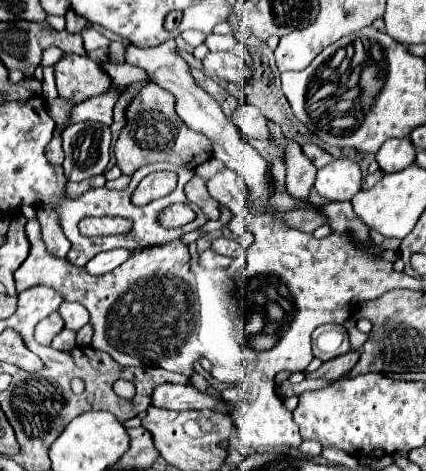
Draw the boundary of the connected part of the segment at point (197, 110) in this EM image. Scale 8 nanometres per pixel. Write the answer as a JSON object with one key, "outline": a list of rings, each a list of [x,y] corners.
{"outline":[[[167,40],[155,48],[137,48],[137,46],[127,46],[125,48],[125,60],[133,66],[139,66],[143,70],[147,70],[151,82],[159,84],[161,88],[169,90],[171,94],[175,94],[177,98],[177,114],[181,116],[183,122],[187,122],[189,128],[205,134],[211,144],[213,144],[213,156],[217,160],[221,160],[229,170],[237,172],[242,176],[251,195],[252,204],[259,206],[269,206],[269,208],[279,208],[279,210],[295,210],[295,208],[309,208],[309,202],[299,202],[293,200],[289,192],[279,194],[269,178],[269,168],[267,168],[267,160],[263,156],[257,154],[255,148],[251,148],[239,134],[237,128],[227,120],[227,116],[221,112],[221,108],[217,108],[217,102],[213,102],[213,98],[209,98],[209,94],[205,94],[205,90],[197,90],[197,86],[193,86],[193,78],[189,78],[189,66],[187,62],[177,54],[175,50],[175,40]]]}

